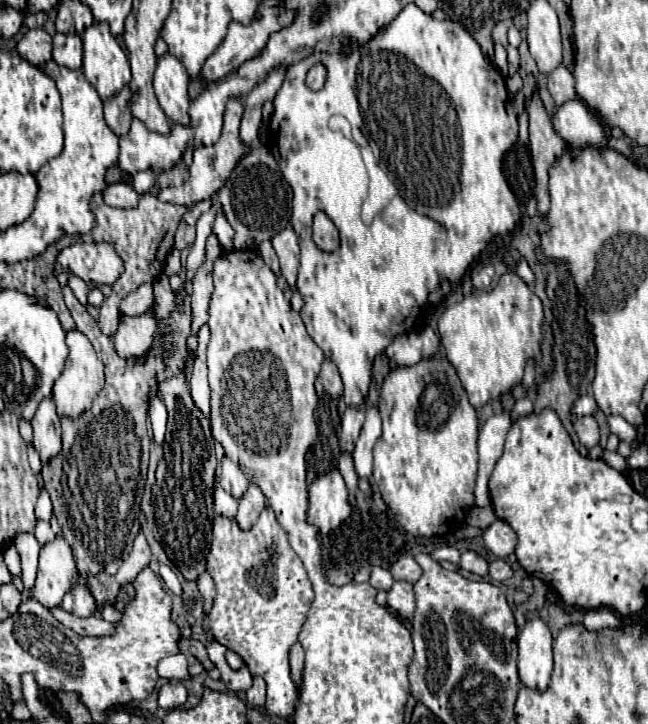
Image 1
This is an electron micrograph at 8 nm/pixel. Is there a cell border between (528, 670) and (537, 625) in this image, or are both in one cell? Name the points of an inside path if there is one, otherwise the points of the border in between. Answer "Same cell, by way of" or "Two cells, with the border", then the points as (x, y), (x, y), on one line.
Same cell, by way of (535, 655)

